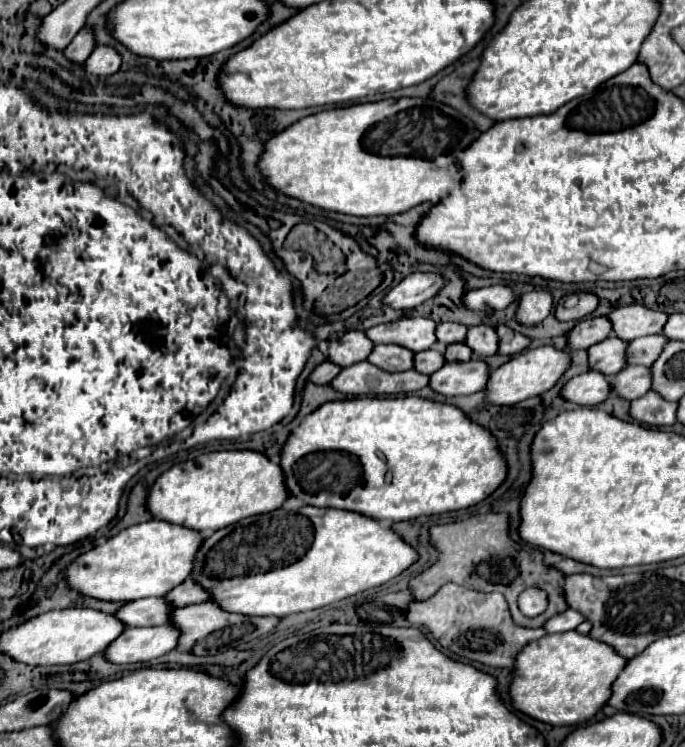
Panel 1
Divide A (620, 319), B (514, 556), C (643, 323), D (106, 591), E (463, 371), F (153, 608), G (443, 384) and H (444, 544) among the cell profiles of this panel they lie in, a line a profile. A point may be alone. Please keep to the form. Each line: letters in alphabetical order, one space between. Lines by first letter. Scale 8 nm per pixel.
A C
B H
D
E G
F

